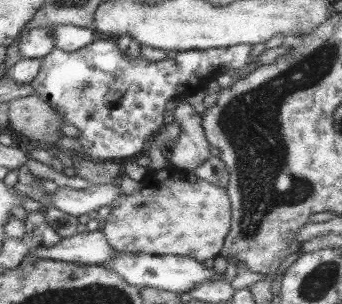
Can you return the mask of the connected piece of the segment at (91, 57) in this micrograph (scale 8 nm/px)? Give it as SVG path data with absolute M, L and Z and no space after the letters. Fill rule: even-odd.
M92 40L90 44L71 52L54 47L46 56L40 58L40 69L29 85L42 101L54 107L56 113L62 115L64 123L78 129L77 142L82 147L78 152L79 155L93 161L112 161L122 157L132 157L144 147L146 139L154 136L162 128L164 125L162 113L168 100L186 98L197 91L204 91L207 83L215 77L222 65L242 70L250 62L249 52L248 44L238 44L216 49L177 52L174 58L152 62L140 55L138 57L122 55L113 40ZM110 93L118 93L118 101L112 102L112 107L106 100L106 95Z

